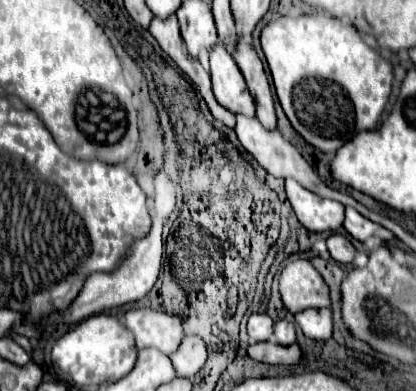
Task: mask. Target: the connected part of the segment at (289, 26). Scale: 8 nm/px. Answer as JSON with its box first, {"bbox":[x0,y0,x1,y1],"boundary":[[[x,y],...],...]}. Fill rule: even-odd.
{"bbox":[261,16,393,152],"boundary":[[[279,16],[271,20],[261,32],[261,48],[265,52],[273,84],[279,96],[279,102],[291,122],[291,126],[317,150],[337,152],[351,134],[363,130],[375,130],[381,112],[391,94],[393,84],[393,66],[383,60],[371,46],[367,46],[353,24],[343,24],[335,16]]]}

